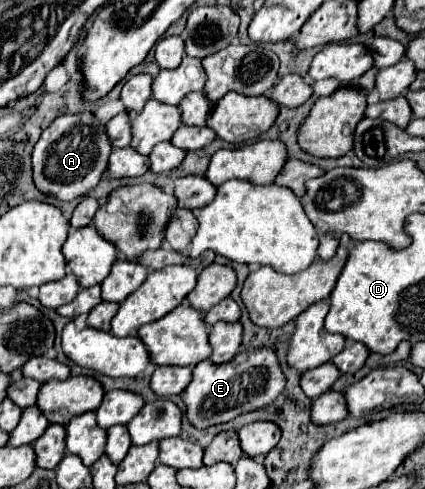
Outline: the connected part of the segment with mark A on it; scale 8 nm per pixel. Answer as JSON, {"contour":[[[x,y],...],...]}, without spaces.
{"contour":[[[82,111],[82,113],[66,113],[60,115],[58,119],[52,121],[50,127],[46,127],[38,139],[38,143],[34,145],[32,151],[32,169],[34,169],[34,183],[42,193],[52,193],[62,201],[72,201],[76,197],[88,195],[98,181],[104,177],[106,173],[106,163],[108,157],[112,153],[114,147],[110,147],[110,139],[106,139],[106,127],[98,121],[98,117],[92,111]]]}

